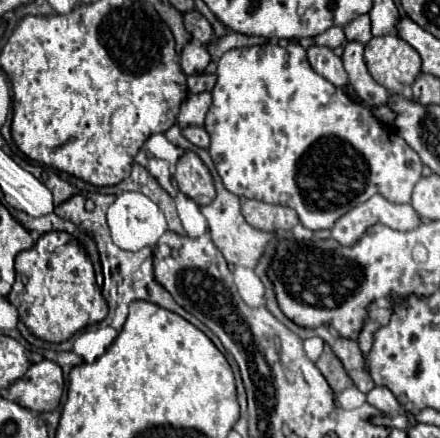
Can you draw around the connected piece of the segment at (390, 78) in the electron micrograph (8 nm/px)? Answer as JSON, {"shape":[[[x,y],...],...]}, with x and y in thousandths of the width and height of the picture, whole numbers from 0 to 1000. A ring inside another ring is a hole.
{"shape":[[[898,75],[848,84],[825,130],[843,176],[889,212],[916,212],[957,167],[952,121]]]}

